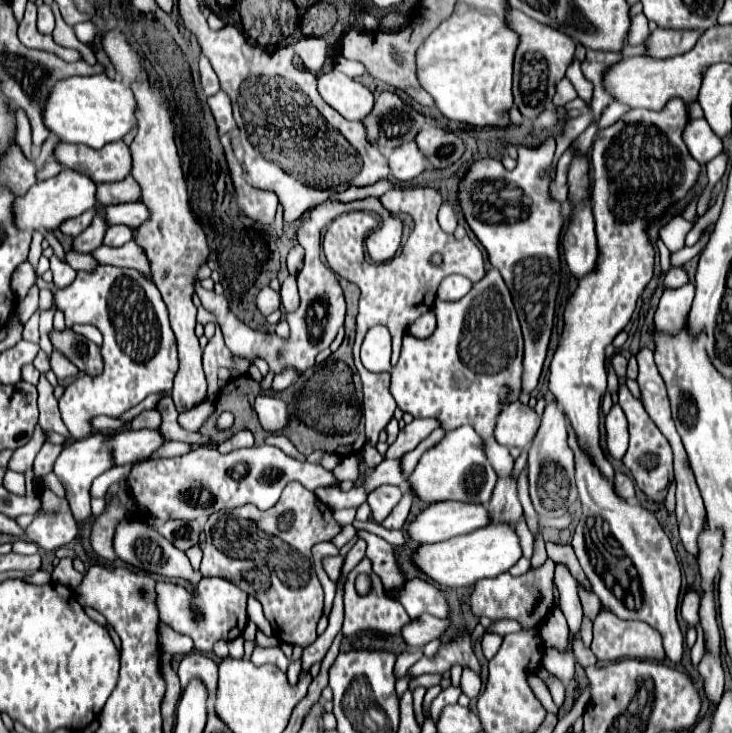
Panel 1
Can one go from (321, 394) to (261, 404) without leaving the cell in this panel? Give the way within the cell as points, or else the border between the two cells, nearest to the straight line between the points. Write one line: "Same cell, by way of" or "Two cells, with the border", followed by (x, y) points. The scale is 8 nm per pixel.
Two cells, with the border (279, 395), (287, 403), (288, 414), (290, 414), (287, 426), (280, 430), (279, 433)

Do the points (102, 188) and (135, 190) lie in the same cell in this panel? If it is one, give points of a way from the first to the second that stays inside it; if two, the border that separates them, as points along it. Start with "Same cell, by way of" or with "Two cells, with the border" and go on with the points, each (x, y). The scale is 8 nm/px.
Same cell, by way of (118, 188)

